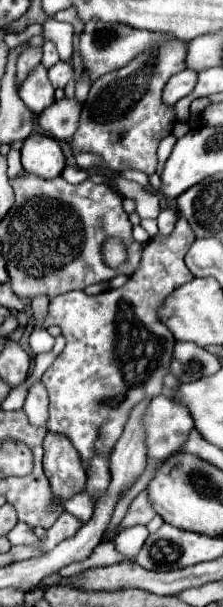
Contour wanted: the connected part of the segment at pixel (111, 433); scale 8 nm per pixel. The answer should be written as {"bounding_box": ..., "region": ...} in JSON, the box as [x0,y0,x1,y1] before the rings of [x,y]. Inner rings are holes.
{"bounding_box":[41,217,195,463],"region":[[[179,217],[173,233],[169,235],[155,235],[147,241],[143,249],[143,263],[135,275],[119,289],[109,289],[99,295],[85,295],[83,291],[69,291],[57,295],[49,301],[47,315],[41,319],[41,327],[57,325],[65,337],[65,349],[53,361],[53,365],[43,373],[43,385],[49,393],[49,421],[47,427],[53,433],[61,433],[69,437],[77,453],[81,455],[83,463],[91,463],[97,455],[107,455],[113,445],[117,443],[123,427],[129,419],[131,409],[141,403],[143,399],[153,399],[165,391],[165,377],[171,373],[175,337],[171,331],[157,319],[159,301],[163,301],[169,291],[189,283],[193,275],[185,267],[185,253],[189,251],[195,235],[187,223],[187,219]]]}

